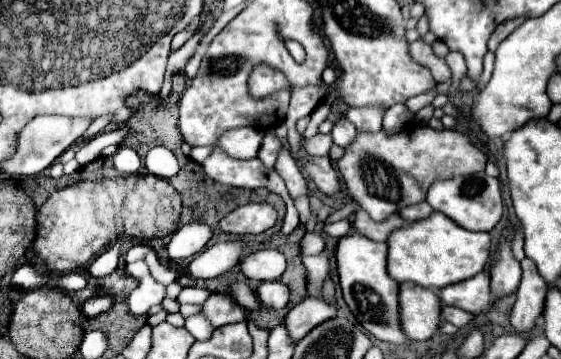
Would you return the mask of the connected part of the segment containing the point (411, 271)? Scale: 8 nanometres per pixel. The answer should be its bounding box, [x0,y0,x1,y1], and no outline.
[387,212,491,290]

